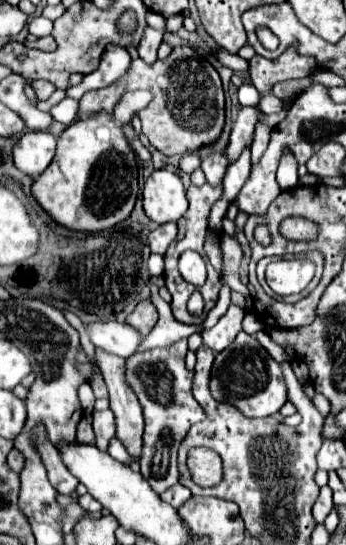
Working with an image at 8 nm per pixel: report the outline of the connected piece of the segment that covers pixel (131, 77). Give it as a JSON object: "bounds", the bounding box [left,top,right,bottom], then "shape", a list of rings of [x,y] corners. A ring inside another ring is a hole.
{"bounds":[79,47,225,155],"shape":[[[177,47],[165,61],[155,61],[147,65],[143,59],[133,59],[127,73],[111,83],[105,89],[87,91],[79,101],[79,115],[95,115],[99,111],[113,111],[113,105],[121,99],[123,93],[147,89],[155,97],[153,101],[139,111],[143,121],[143,133],[147,135],[149,143],[157,147],[163,155],[185,155],[199,151],[211,143],[215,143],[225,125],[225,97],[219,73],[215,67],[199,57],[191,47]]]}

